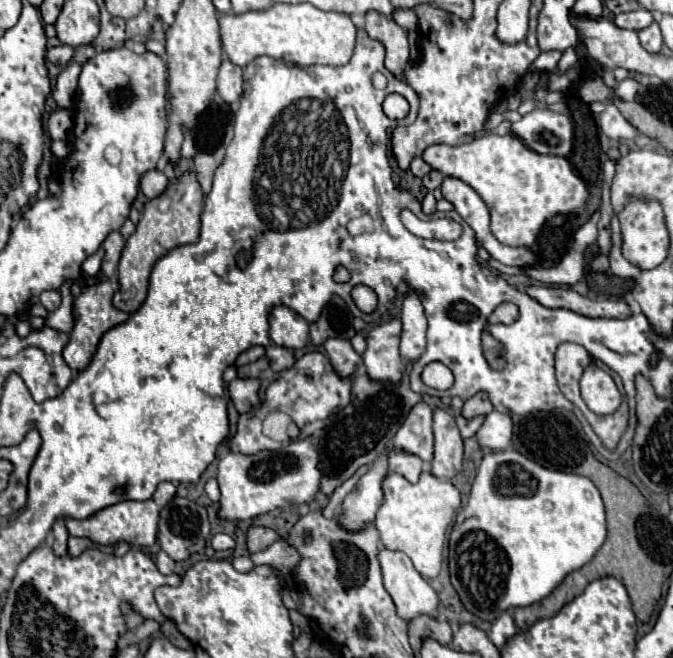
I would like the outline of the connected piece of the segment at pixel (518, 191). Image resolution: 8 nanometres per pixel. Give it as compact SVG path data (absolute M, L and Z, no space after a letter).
M486 133L482 137L476 137L470 143L462 143L462 145L434 143L422 153L422 159L432 169L438 169L448 177L458 177L458 179L466 181L474 191L478 191L478 195L486 201L486 205L490 209L492 233L498 237L498 241L502 241L504 245L512 245L512 247L530 247L536 241L536 237L548 217L552 217L554 213L580 213L588 199L586 183L572 171L570 163L564 157L534 153L512 133L508 133L504 137L500 137L496 133Z

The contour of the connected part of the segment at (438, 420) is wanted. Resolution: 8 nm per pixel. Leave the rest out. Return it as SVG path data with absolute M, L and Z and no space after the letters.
M434 409L434 459L430 471L440 479L452 479L462 467L464 441L454 417L446 409Z

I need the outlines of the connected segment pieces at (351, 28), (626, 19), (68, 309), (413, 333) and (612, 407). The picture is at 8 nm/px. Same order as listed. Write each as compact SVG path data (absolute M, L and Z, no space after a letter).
M274 3L266 11L246 11L242 15L220 13L222 49L236 65L248 65L256 57L268 55L292 65L344 65L354 49L356 25L346 13L326 13L310 3Z
M636 9L636 11L630 11L630 13L620 13L616 15L614 23L622 29L632 29L632 31L640 31L644 27L648 27L650 23L654 21L654 15L646 9Z
M64 295L62 297L62 305L56 311L46 315L46 325L56 329L56 331L62 331L62 333L70 333L72 331L74 317L72 317L72 297L70 295Z
M412 289L404 295L402 305L402 335L400 335L400 355L406 361L416 361L422 351L426 349L426 329L428 321L424 315L424 307L420 301L420 295Z
M590 365L580 381L582 387L582 397L586 401L586 405L594 411L594 413L614 413L620 405L620 391L614 383L614 379L598 369L596 365Z

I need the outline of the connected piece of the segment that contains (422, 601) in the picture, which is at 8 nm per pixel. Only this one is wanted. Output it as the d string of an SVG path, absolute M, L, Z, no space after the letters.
M380 545L378 561L382 567L384 587L394 599L402 619L408 621L416 615L438 615L438 595L414 569L410 557L402 551L390 551Z

